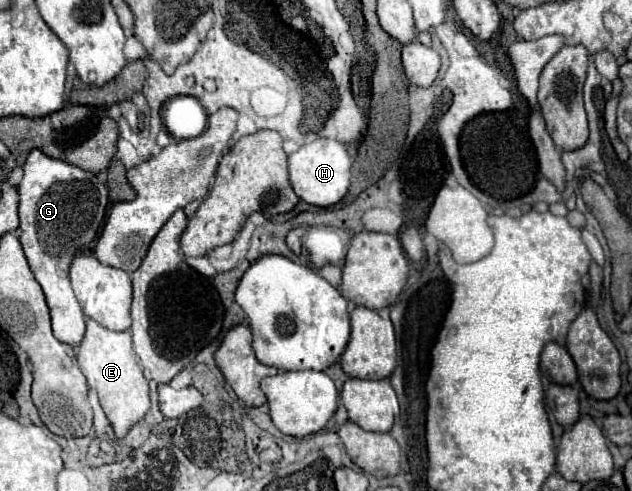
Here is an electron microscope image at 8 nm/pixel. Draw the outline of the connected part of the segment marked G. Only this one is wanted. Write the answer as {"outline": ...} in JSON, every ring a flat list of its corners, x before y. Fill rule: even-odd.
{"outline":[[32,149,24,163,24,179,18,185,20,195,20,243,28,265,40,283,52,317,54,337,66,345,80,345,84,339,84,313,74,297,68,269,76,253,92,243,104,223,108,191,94,173,82,171,60,159,46,157]]}

